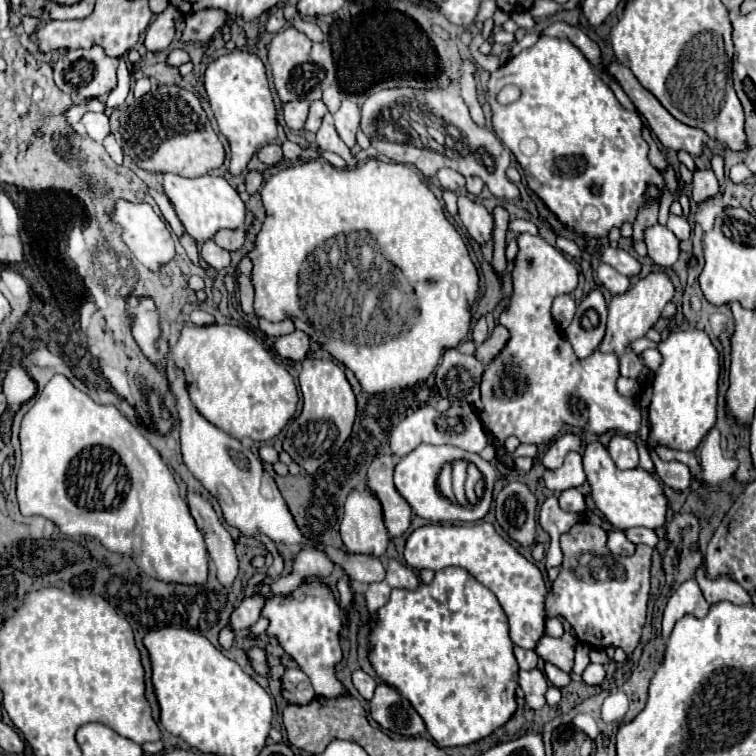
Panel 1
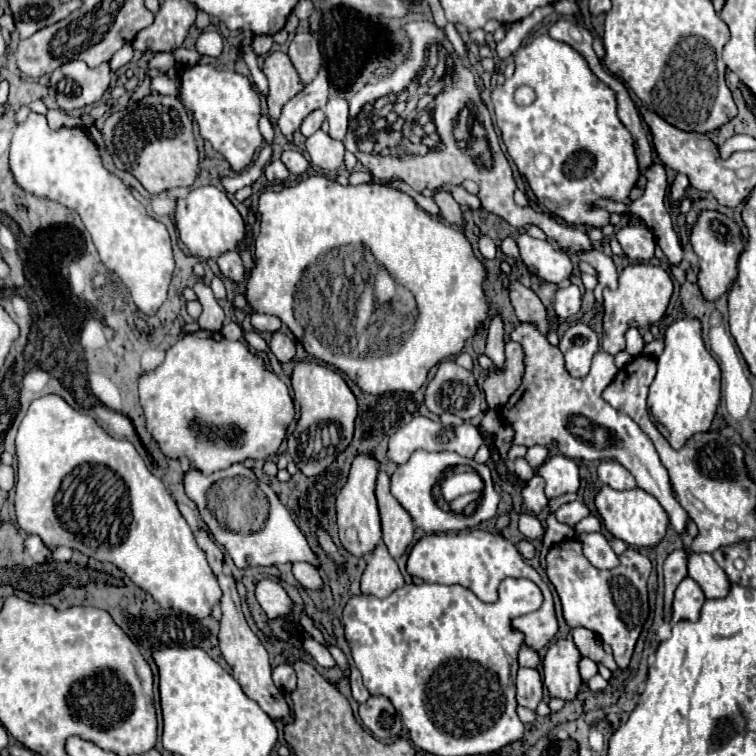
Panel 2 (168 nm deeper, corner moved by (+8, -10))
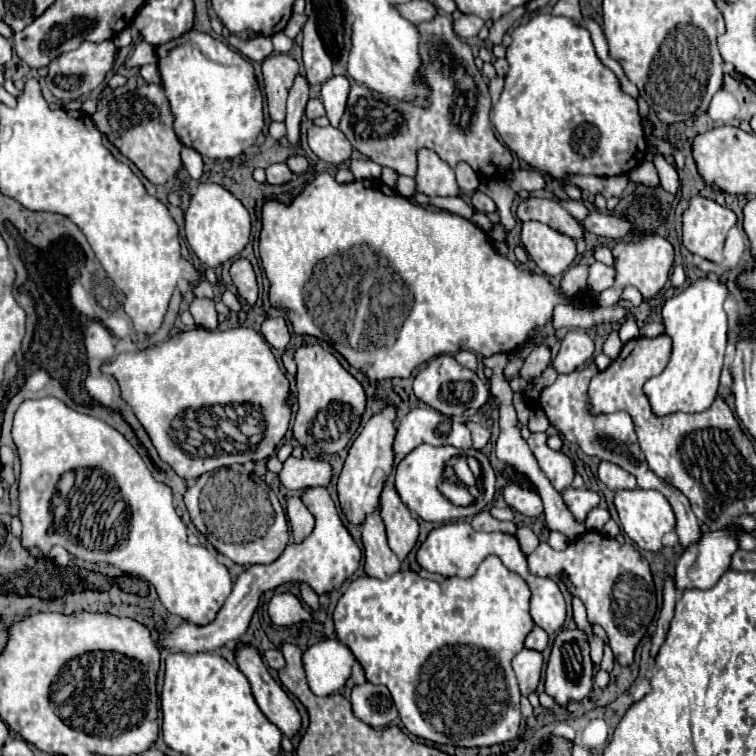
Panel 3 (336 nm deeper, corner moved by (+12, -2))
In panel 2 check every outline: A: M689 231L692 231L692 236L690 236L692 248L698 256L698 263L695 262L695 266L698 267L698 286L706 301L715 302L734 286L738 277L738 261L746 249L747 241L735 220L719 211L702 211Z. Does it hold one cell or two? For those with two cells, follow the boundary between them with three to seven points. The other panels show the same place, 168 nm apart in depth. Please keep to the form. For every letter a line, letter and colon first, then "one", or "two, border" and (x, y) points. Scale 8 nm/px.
A: one

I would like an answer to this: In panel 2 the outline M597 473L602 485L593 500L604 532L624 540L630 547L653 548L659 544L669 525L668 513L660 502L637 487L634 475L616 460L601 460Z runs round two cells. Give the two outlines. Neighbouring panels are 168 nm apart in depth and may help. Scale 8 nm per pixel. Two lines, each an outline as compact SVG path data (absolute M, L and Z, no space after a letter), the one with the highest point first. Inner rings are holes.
M601 460L597 468L602 484L614 490L628 490L637 487L634 475L616 460Z
M602 484L594 497L599 520L604 532L624 542L630 547L653 548L659 544L666 534L669 525L668 513L654 496L644 492L639 487L628 490L614 490L607 484Z

